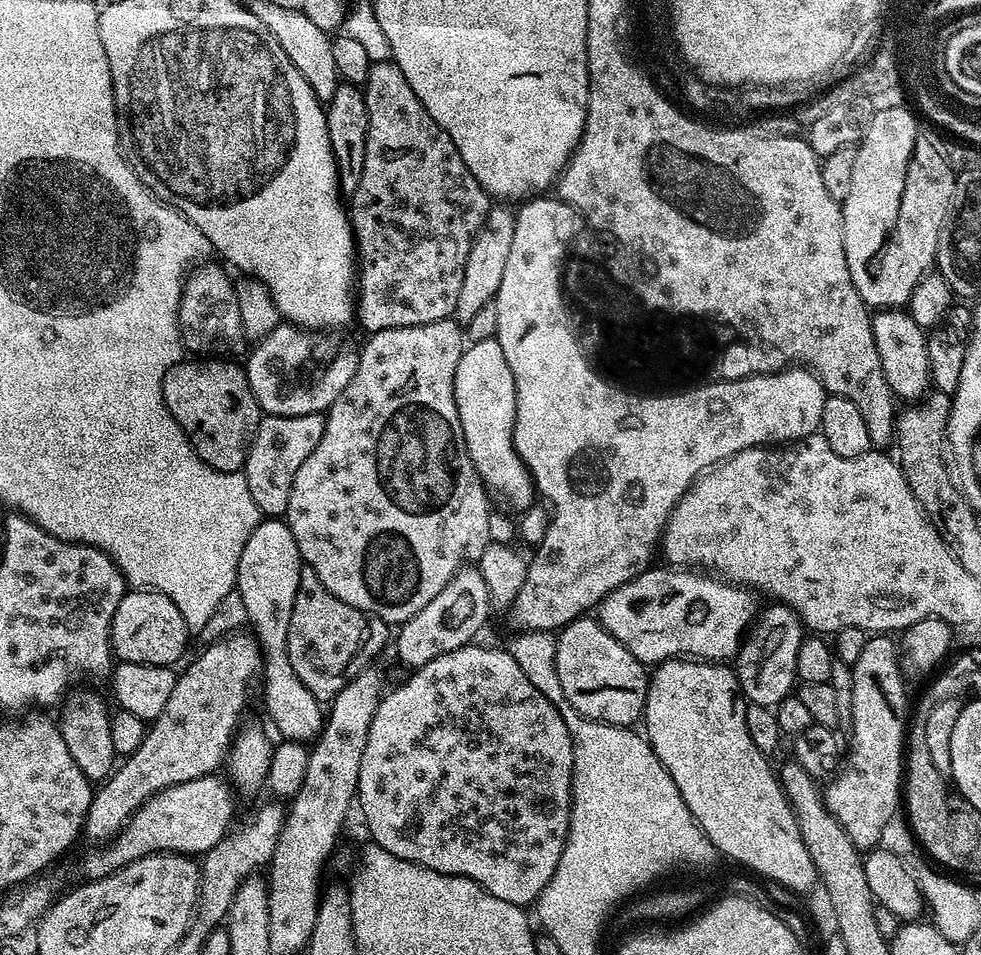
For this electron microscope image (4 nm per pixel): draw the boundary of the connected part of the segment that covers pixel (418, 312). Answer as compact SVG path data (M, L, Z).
M391 59L378 60L368 65L368 77L362 86L364 101L366 102L366 114L368 115L368 133L366 134L366 166L362 166L362 182L358 182L358 190L354 190L350 194L352 200L352 208L350 204L350 219L352 222L352 239L356 242L356 267L358 269L354 277L354 316L360 324L365 328L365 333L371 334L378 330L390 330L391 328L405 328L406 326L422 326L430 322L438 322L439 320L447 320L453 315L458 306L458 294L462 290L462 274L466 272L466 258L470 258L470 246L474 242L474 238L484 227L484 219L488 217L488 209L490 207L490 197L485 192L484 187L478 182L478 178L474 178L474 174L470 174L470 170L466 166L466 162L462 162L462 154L458 154L458 150L454 146L454 142L450 138L450 134L446 134L446 130L442 130L442 126L438 126L438 122L434 122L434 118L430 118L430 114L426 114L426 106L422 106L422 102L418 102L418 94L414 94L414 90L410 90L410 82L406 82L406 74L402 74L402 70L398 70L398 66L392 63Z

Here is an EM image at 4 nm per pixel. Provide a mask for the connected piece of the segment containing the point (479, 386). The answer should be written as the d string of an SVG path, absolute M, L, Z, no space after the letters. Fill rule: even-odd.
M496 339L469 343L465 347L454 374L454 398L468 453L491 499L495 503L497 500L501 509L513 508L516 514L524 512L534 504L538 493L528 468L512 445L516 387L514 374L510 374L510 365L506 363L506 354L502 354L502 346Z

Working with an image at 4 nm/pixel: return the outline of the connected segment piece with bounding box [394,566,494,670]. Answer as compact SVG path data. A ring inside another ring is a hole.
M479 567L459 568L454 578L450 578L450 582L446 582L446 586L442 586L442 590L438 590L422 610L418 610L418 614L399 625L397 632L400 633L394 636L397 658L408 670L415 670L426 666L426 662L434 662L434 658L442 658L442 654L469 647L475 641L472 639L483 630L488 611L493 611L493 608L486 578L482 578Z

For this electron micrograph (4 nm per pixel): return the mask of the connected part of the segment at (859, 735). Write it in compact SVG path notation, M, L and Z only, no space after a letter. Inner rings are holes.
M872 634L867 637L862 654L851 665L853 672L853 708L850 721L852 728L852 749L847 749L846 763L836 775L827 781L823 789L824 804L836 815L842 830L861 850L871 850L881 843L884 827L902 804L902 769L906 759L906 718L904 707L908 696L904 693L906 677L900 667L898 644L891 635Z

